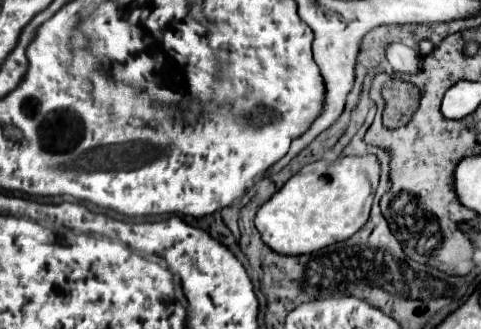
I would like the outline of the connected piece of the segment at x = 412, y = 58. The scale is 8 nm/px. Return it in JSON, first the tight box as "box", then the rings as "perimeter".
{"box":[387,45,421,75],"perimeter":[[[391,45],[387,47],[387,61],[391,63],[395,73],[403,73],[403,75],[417,75],[421,69],[421,57],[415,49],[409,49],[405,45]]]}

